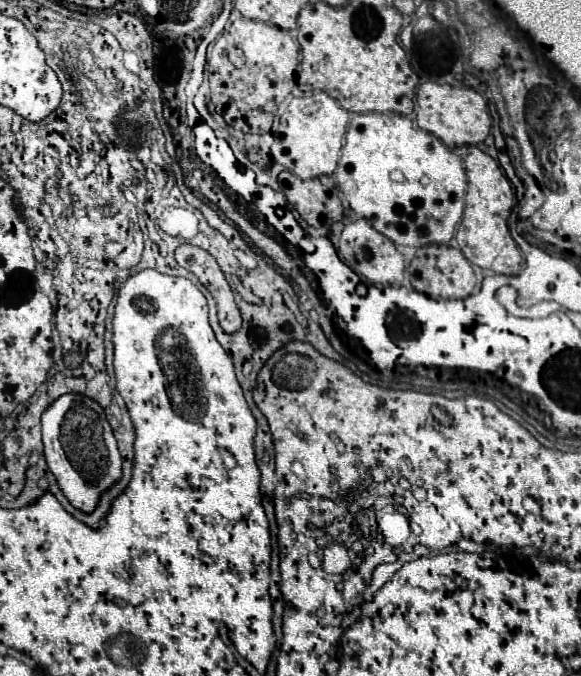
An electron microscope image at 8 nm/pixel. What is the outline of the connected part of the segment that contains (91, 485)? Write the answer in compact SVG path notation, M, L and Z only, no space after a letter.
M64 394L42 414L44 458L70 504L92 514L100 496L122 476L122 458L104 410L82 394Z

